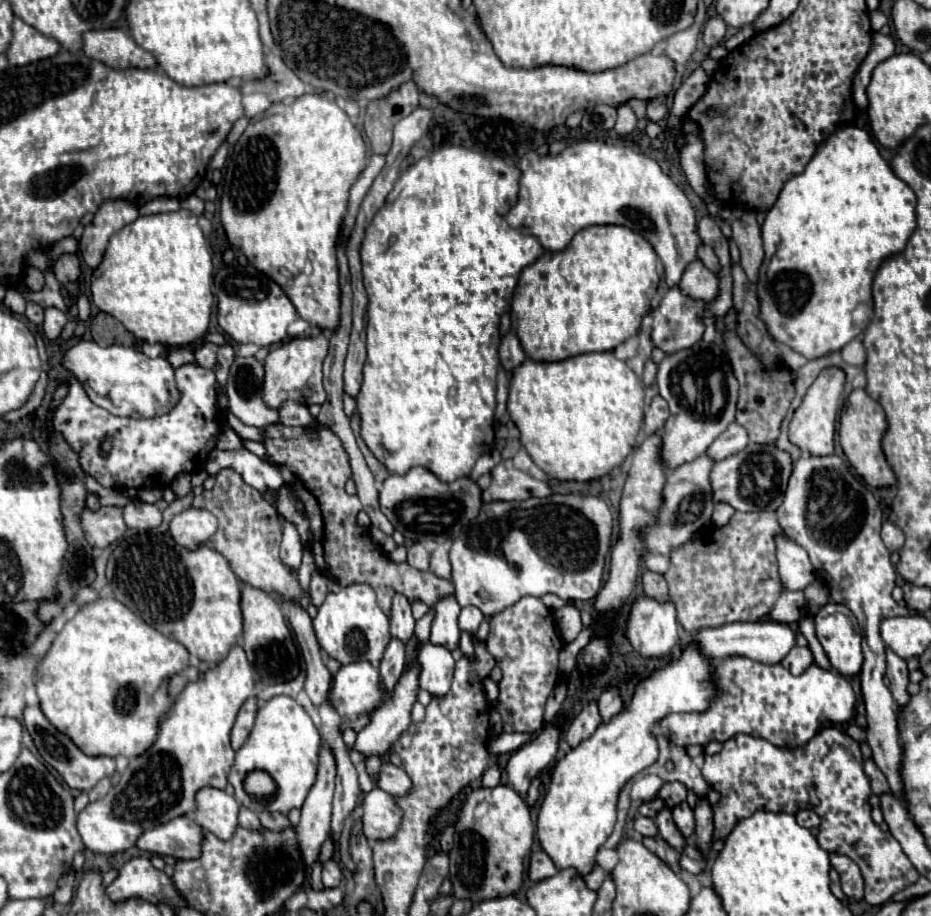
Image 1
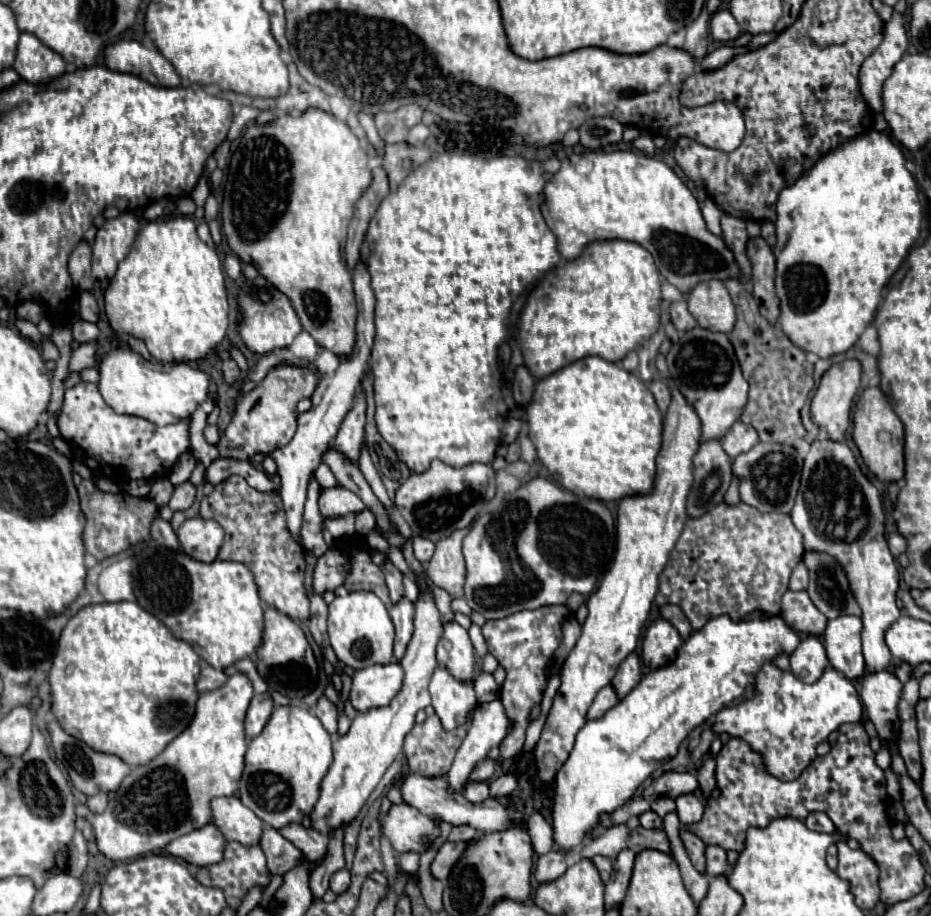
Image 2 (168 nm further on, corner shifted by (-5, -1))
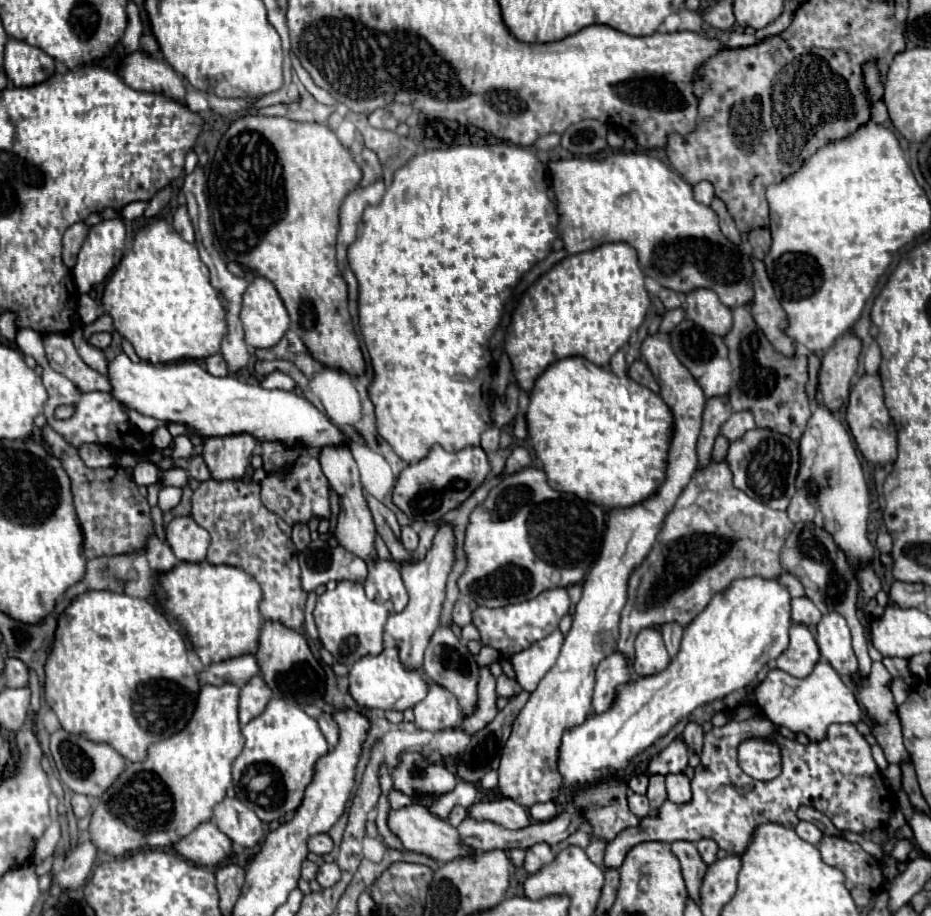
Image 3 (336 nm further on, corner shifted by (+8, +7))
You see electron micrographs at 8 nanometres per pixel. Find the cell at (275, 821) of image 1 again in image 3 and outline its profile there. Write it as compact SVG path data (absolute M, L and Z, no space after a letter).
M315 834L315 836L311 836L307 840L307 848L309 848L309 852L315 852L315 854L323 856L323 854L331 852L333 842L331 842L331 838L327 834Z

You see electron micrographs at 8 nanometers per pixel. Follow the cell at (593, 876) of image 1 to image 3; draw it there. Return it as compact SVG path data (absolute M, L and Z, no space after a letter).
M591 840L591 844L585 848L585 852L587 852L587 856L589 856L589 860L593 862L593 864L597 864L597 866L601 866L603 864L603 852L605 852L605 842L601 842L601 840Z

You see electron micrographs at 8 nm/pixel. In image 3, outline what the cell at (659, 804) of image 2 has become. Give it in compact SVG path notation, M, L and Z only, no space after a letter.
M645 774L641 776L635 776L629 780L629 788L635 792L635 794L645 794L647 792L647 784L649 784L649 778Z

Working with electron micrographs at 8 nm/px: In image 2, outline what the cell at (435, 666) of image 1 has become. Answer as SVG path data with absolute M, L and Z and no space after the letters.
M436 668L430 680L430 696L444 730L462 726L468 720L468 714L478 706L474 688L466 688L456 682L446 668Z

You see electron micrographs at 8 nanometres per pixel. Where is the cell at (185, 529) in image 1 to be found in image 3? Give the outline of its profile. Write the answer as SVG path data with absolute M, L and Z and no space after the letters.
M191 516L173 518L165 528L165 540L181 562L203 562L209 548L209 532Z

